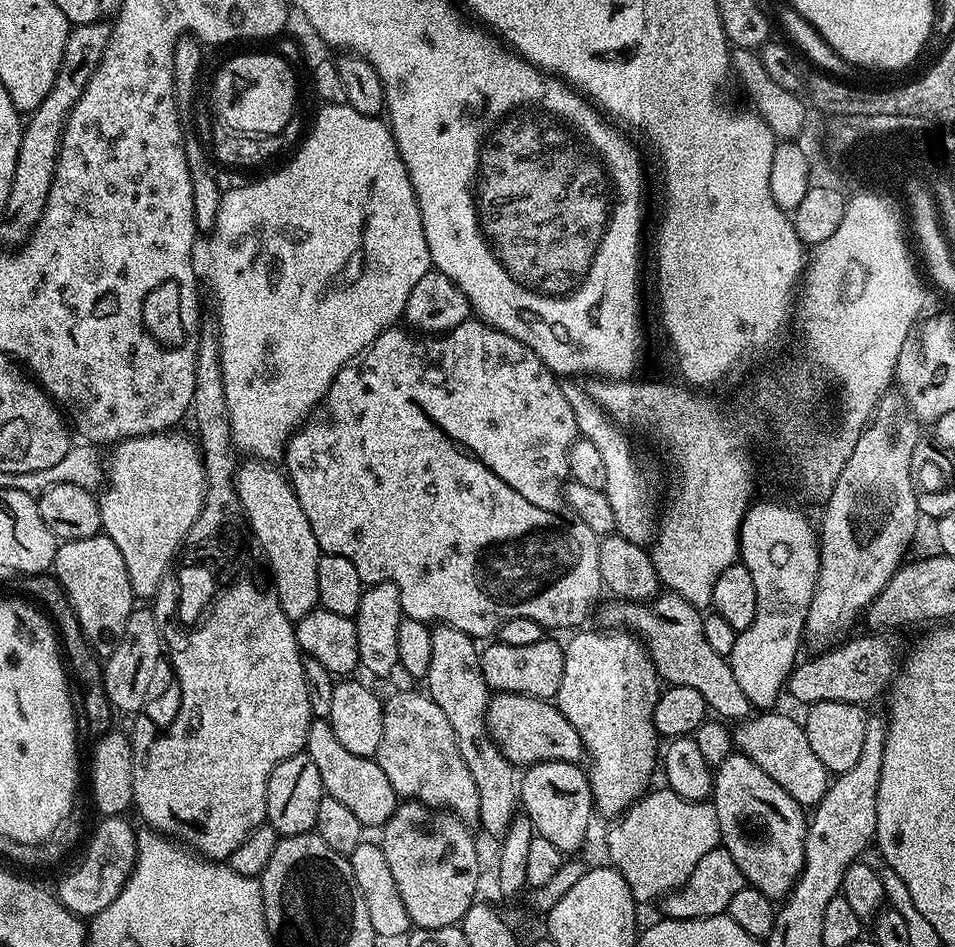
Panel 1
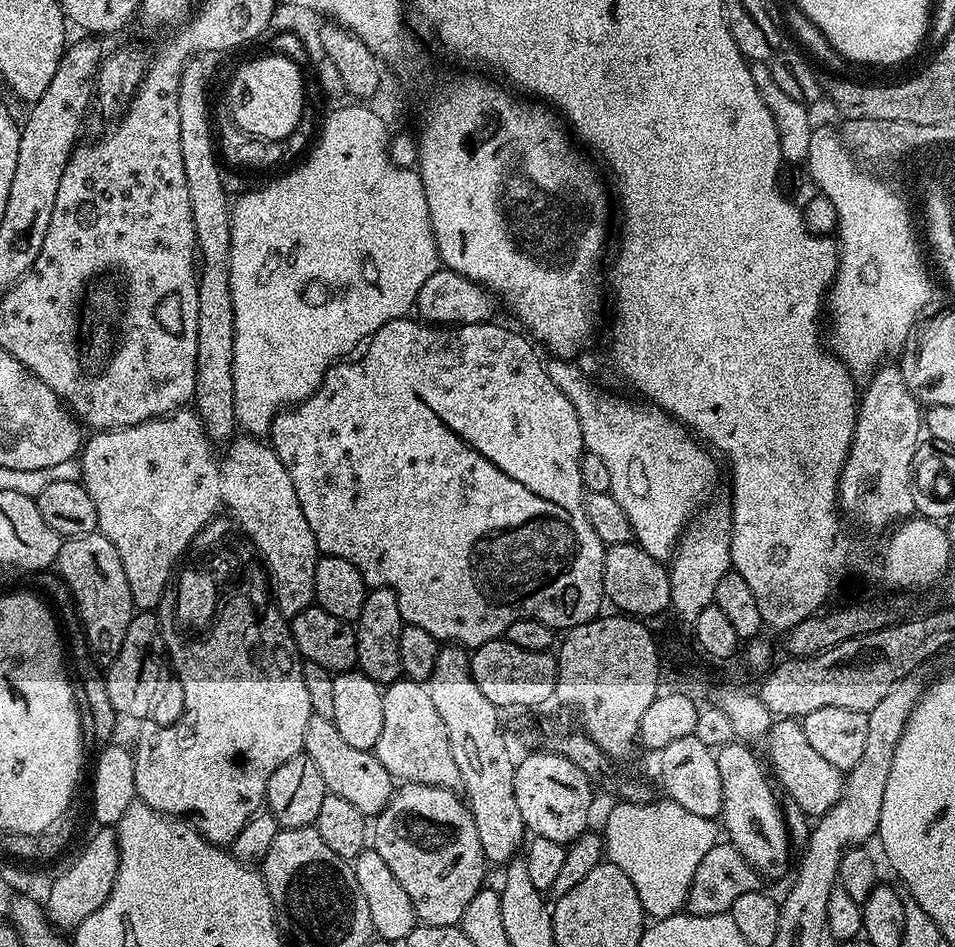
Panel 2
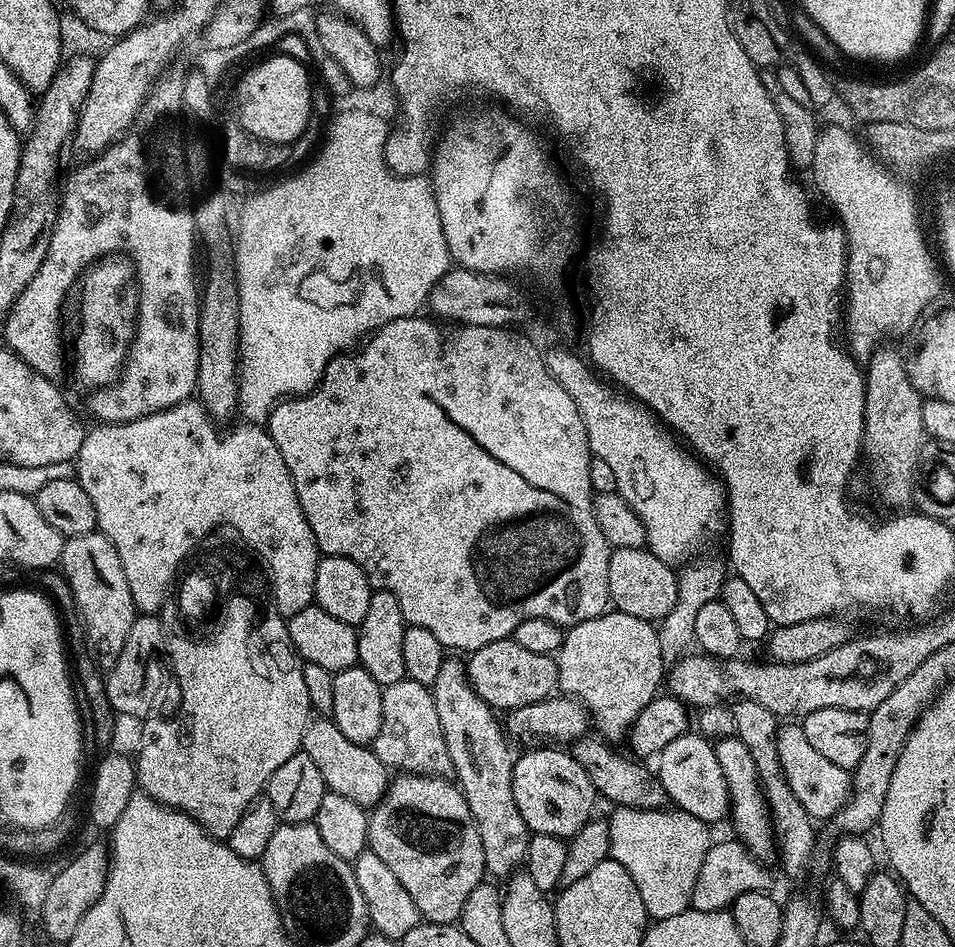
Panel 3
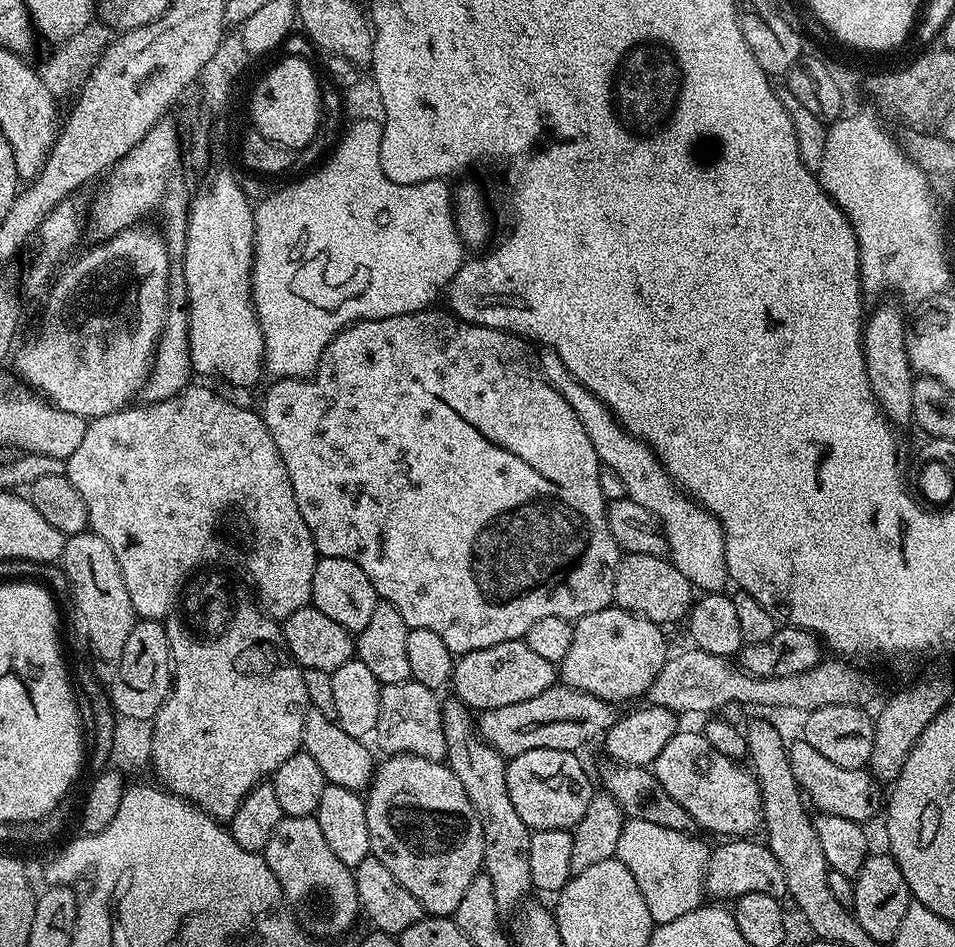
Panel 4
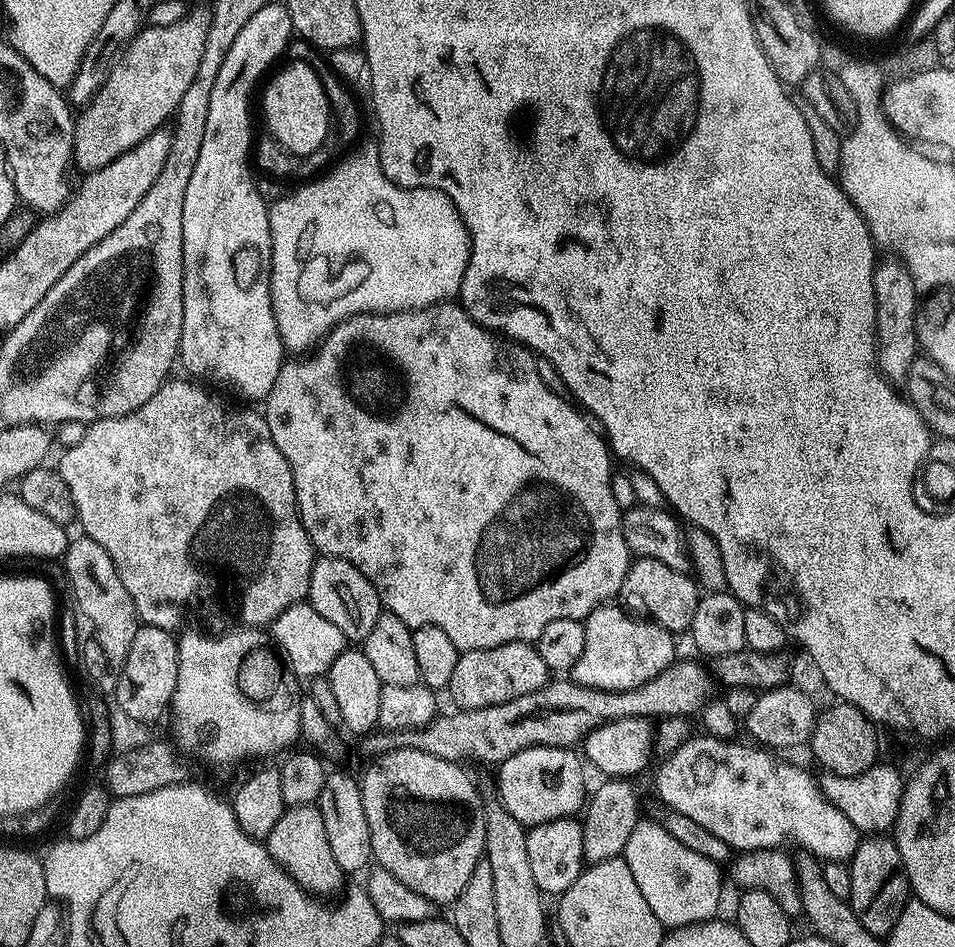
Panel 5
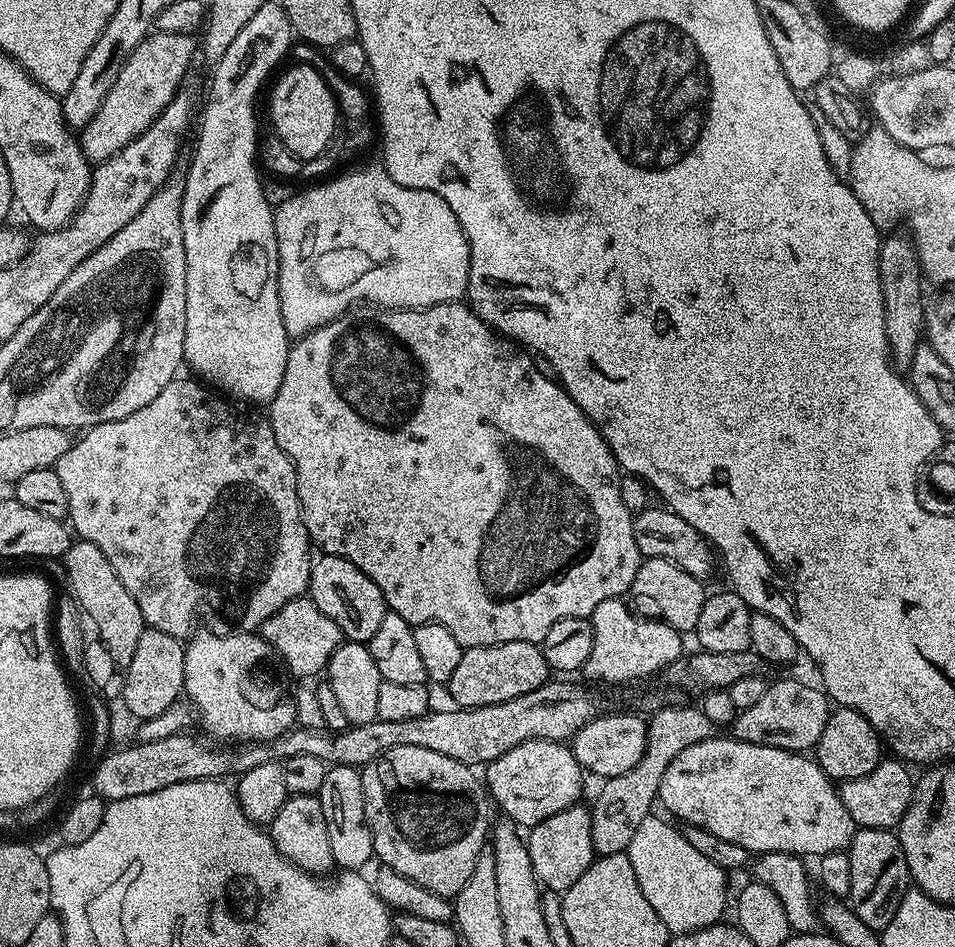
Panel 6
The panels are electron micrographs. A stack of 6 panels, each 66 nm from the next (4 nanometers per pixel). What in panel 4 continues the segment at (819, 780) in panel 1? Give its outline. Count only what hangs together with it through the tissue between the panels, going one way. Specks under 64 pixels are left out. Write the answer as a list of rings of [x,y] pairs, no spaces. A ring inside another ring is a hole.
[[[803,738],[791,741],[788,757],[794,770],[794,778],[800,783],[803,795],[810,801],[813,809],[821,808],[819,811],[825,816],[837,816],[857,822],[868,822],[875,814],[878,784],[871,771],[837,766],[835,762],[830,762],[830,758],[818,754],[818,750],[814,750],[814,746],[810,746],[810,742]]]

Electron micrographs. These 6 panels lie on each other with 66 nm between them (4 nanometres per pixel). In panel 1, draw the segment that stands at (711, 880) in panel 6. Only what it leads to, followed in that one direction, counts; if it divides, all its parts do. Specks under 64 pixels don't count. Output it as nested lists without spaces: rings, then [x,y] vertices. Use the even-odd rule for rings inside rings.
[[[671,788],[649,791],[615,821],[608,832],[608,856],[638,902],[656,900],[681,888],[710,850],[721,847],[716,807],[702,800],[687,800]]]

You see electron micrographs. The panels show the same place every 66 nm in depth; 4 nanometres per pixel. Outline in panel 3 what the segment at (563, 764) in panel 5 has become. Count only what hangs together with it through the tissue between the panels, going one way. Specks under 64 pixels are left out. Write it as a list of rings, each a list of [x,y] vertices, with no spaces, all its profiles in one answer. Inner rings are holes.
[[[536,746],[533,752],[525,756],[517,755],[512,766],[512,789],[514,790],[514,802],[518,802],[518,814],[526,822],[529,833],[550,834],[561,838],[570,838],[575,832],[580,832],[582,826],[593,819],[592,807],[598,801],[598,793],[586,770],[576,760],[571,751],[561,750],[556,746]]]

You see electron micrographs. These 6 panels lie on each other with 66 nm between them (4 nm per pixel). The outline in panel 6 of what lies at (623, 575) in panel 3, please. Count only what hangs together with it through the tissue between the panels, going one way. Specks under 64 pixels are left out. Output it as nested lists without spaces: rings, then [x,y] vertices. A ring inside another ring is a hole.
[[[649,556],[641,559],[638,574],[634,574],[630,604],[639,615],[649,620],[662,620],[681,634],[692,634],[698,626],[698,617],[702,615],[706,599],[704,588],[701,580],[682,570],[682,566],[674,566],[672,560]]]

